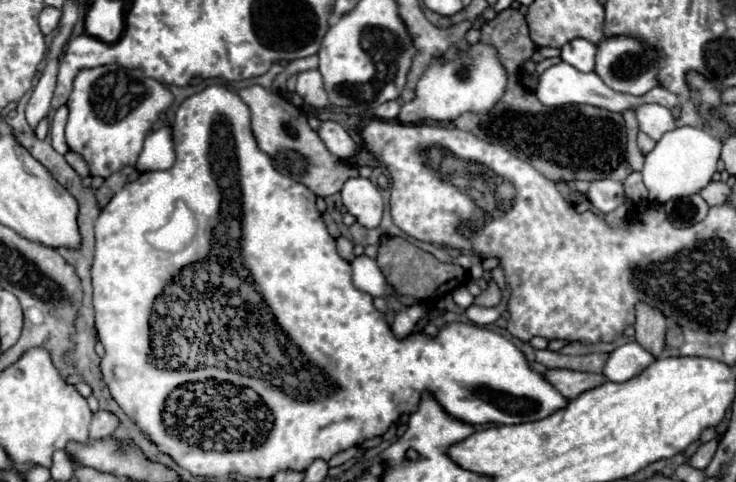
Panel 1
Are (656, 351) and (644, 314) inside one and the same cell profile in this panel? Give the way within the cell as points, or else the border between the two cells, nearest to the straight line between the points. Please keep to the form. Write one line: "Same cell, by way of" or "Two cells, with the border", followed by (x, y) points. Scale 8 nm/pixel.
Same cell, by way of (656, 348)

